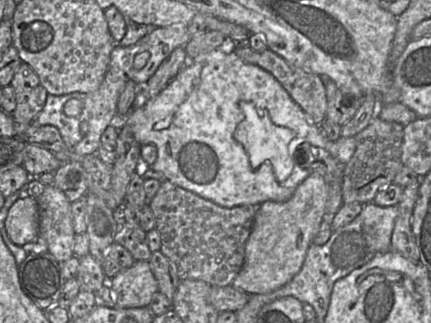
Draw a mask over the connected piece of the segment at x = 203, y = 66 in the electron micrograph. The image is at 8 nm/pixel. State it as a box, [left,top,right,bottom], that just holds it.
[112,47,357,208]

